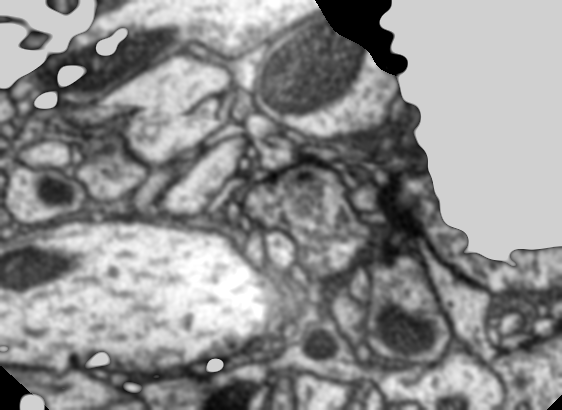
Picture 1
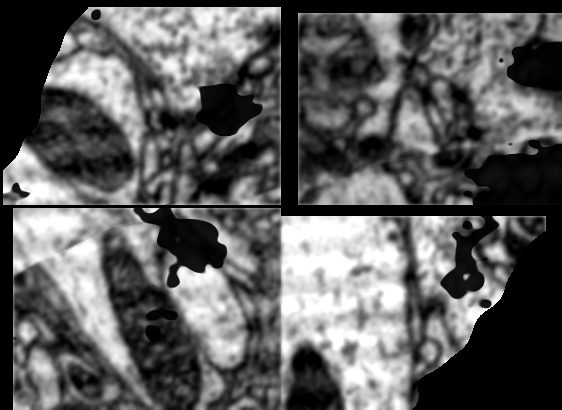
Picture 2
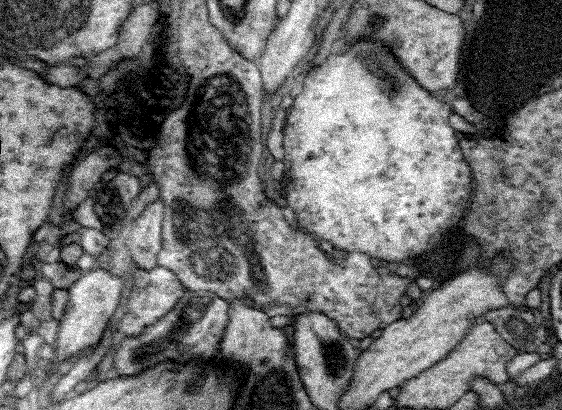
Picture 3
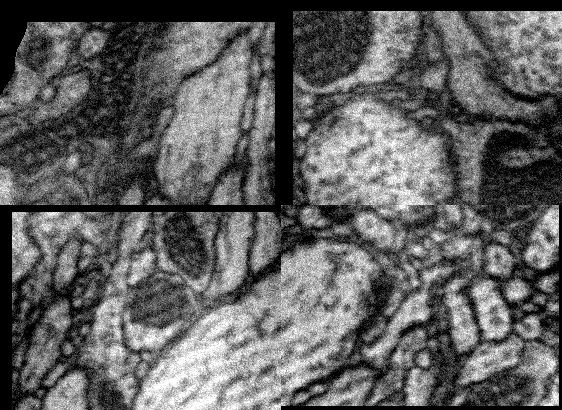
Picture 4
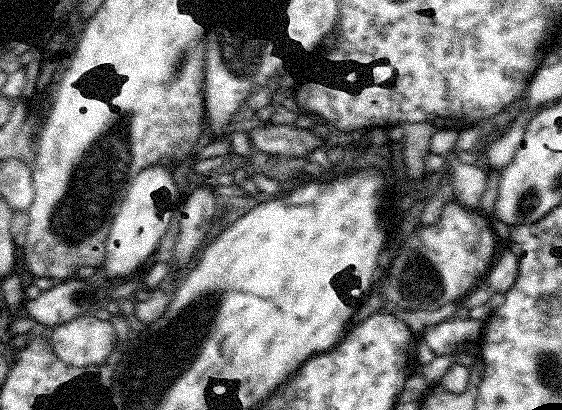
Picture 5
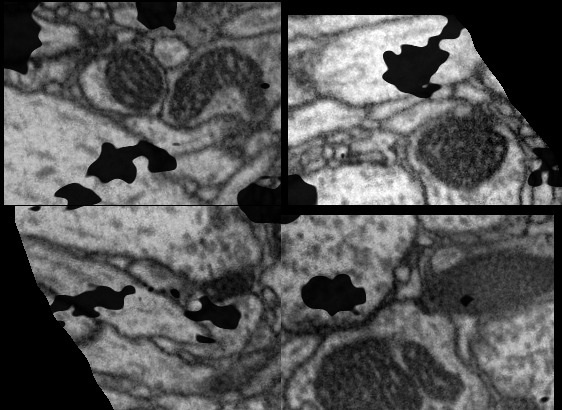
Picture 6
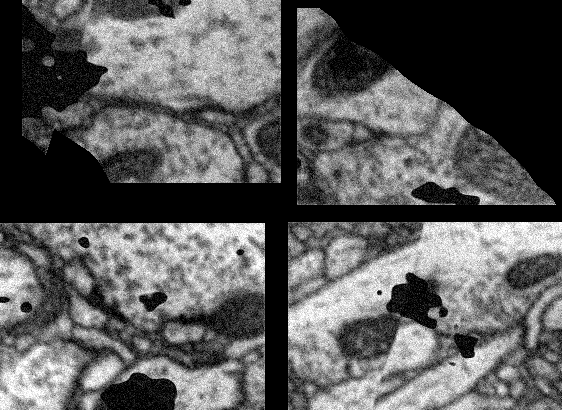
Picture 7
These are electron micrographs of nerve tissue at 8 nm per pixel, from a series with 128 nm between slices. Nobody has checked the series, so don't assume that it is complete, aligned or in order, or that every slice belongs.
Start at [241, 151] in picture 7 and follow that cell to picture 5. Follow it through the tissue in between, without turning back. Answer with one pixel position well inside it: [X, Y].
[417, 320]

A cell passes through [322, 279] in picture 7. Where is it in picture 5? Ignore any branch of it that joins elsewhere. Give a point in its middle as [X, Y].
[19, 220]

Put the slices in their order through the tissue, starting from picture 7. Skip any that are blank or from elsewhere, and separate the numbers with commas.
7, 5, 2, 1, 4, 6, 3

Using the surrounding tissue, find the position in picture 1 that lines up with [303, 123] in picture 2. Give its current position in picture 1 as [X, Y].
[353, 281]

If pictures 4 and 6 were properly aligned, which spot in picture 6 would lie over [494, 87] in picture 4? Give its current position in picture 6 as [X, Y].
[452, 313]

